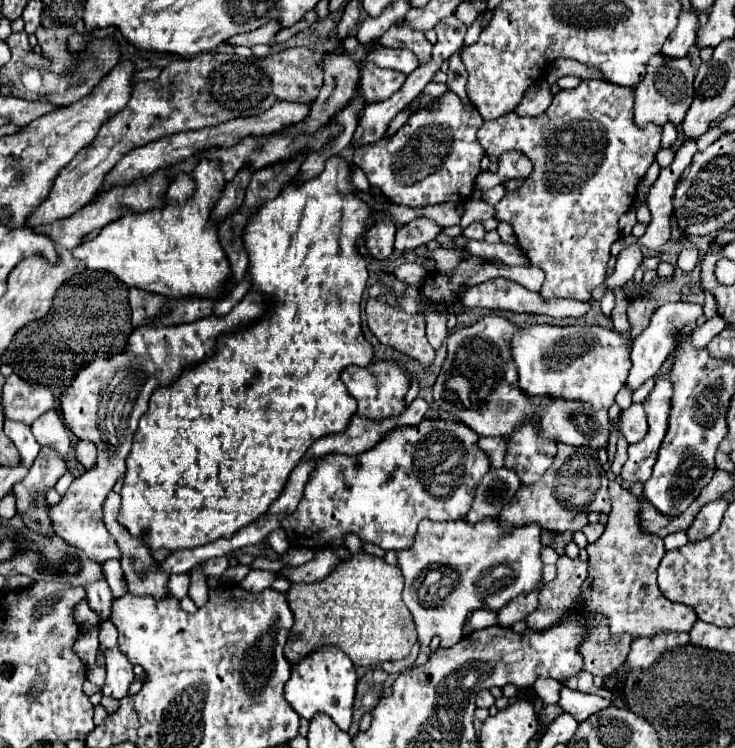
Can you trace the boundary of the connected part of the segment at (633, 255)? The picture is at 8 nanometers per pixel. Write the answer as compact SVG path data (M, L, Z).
M632 244L628 248L624 248L616 260L616 268L614 274L608 276L606 286L608 288L616 288L616 286L624 286L626 282L632 280L632 274L636 272L638 264L642 262L642 252L638 244Z

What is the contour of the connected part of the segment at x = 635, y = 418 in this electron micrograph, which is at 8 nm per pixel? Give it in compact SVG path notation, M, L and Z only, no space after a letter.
M632 404L628 410L622 410L622 434L630 444L642 440L648 432L648 422L644 408L640 404Z

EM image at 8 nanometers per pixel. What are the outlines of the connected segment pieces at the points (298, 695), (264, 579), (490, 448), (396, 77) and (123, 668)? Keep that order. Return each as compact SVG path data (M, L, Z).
M326 646L322 650L314 650L296 662L290 670L290 678L284 686L284 698L292 706L292 710L310 720L316 712L328 714L342 730L348 730L352 724L352 704L356 692L356 672L350 658L338 650L338 646Z
M252 570L242 582L240 586L246 588L248 592L262 592L266 588L270 588L270 584L276 580L278 572L270 572L270 570Z
M490 436L490 438L480 438L482 448L486 450L486 454L490 454L492 460L492 468L502 468L504 466L504 458L506 458L506 450L508 450L508 442L504 436Z
M366 66L360 70L360 92L368 104L384 102L400 90L406 76L394 70Z
M118 648L106 650L106 672L108 674L106 674L106 684L102 688L102 694L118 700L128 696L130 684L134 682L134 672L132 672L132 664Z

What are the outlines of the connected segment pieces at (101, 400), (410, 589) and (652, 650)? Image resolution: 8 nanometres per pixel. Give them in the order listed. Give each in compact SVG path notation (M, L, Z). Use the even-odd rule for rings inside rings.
M252 290L226 316L210 316L186 326L140 326L134 330L134 336L128 338L128 348L122 354L114 358L98 358L98 362L90 362L90 366L76 374L74 384L70 390L66 390L66 394L62 394L58 406L66 426L70 426L78 438L96 444L98 462L92 470L74 478L62 500L50 506L50 522L58 536L84 550L94 562L120 558L120 550L102 522L102 502L106 500L106 494L112 490L114 482L124 476L124 460L130 452L138 420L148 408L152 390L174 382L186 364L198 364L210 358L214 338L218 338L218 334L234 330L238 324L242 326L254 318L262 318L262 314L262 298L258 298L258 294Z
M484 518L476 524L470 524L466 520L456 520L456 522L432 522L432 520L422 520L414 546L408 550L398 550L398 566L404 576L404 604L414 616L414 624L418 630L418 642L420 642L420 654L416 664L424 664L428 660L430 652L430 640L434 636L440 638L440 646L450 648L462 638L462 626L466 618L480 608L488 610L500 610L506 606L510 600L514 600L520 594L530 594L534 590L540 590L544 584L542 580L542 542L540 542L540 526L538 524L526 524L526 526L516 526L510 532L504 532L500 526L498 518ZM432 564L444 564L448 568L454 568L458 572L458 584L450 592L448 600L444 600L440 606L430 608L424 606L414 590L416 578L426 570L426 566ZM494 566L508 566L504 576L496 578L488 588L480 586L482 576L488 572L488 568Z
M674 632L674 634L658 634L654 638L636 638L632 640L628 658L624 662L624 668L630 670L648 670L664 652L688 644L686 632Z

